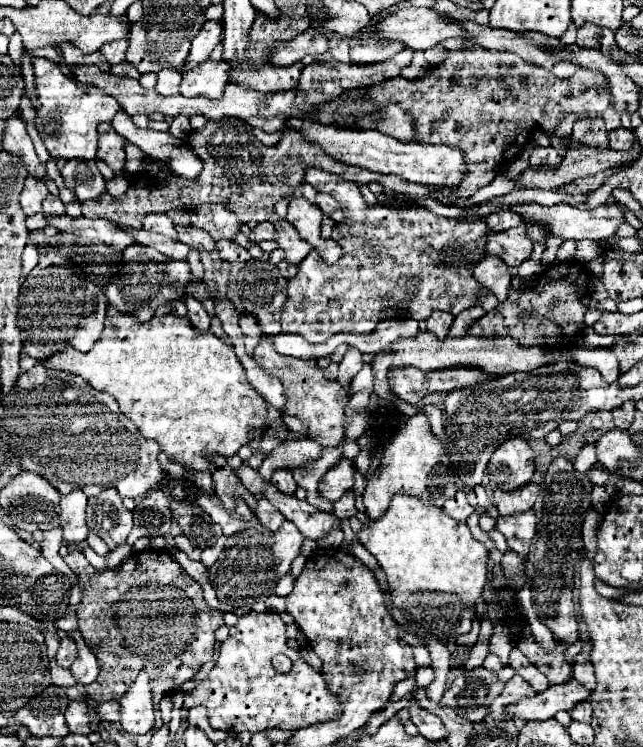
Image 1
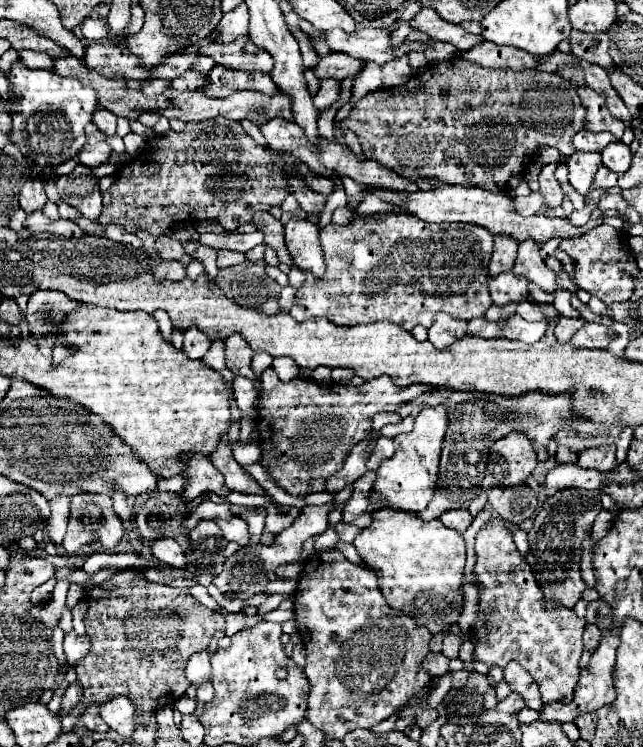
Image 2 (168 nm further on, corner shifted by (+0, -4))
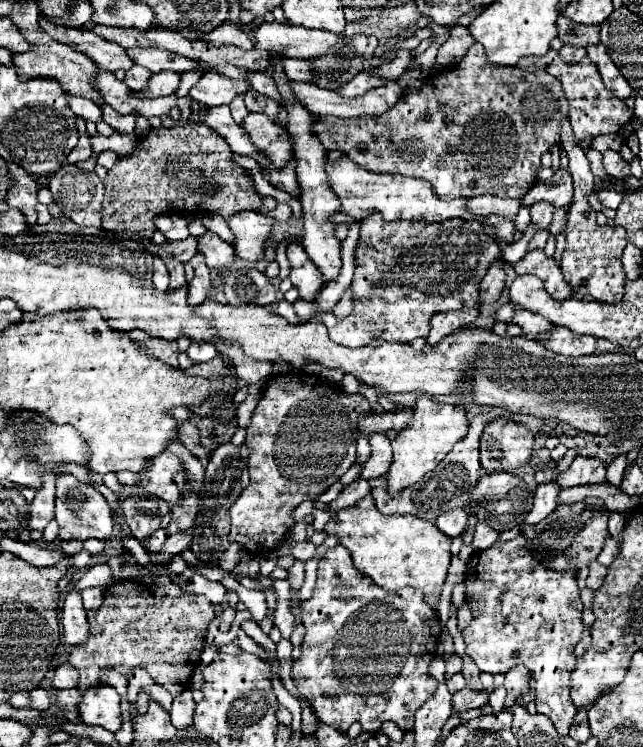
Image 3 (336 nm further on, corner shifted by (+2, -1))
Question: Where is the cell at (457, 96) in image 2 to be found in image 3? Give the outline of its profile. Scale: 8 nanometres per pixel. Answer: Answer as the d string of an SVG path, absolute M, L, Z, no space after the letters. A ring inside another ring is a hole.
M475 42L467 54L461 58L459 64L451 66L451 68L443 68L437 74L429 76L423 84L421 90L405 94L397 104L395 110L389 110L387 114L381 116L359 116L359 118L349 118L349 120L339 120L339 118L321 118L313 124L313 134L321 140L325 152L331 150L341 150L343 154L347 154L357 166L369 170L369 172L377 172L377 174L399 174L399 176L409 176L409 178L421 178L431 182L435 194L439 194L439 198L443 200L453 200L453 198L473 198L473 196L483 196L483 194L493 194L499 198L523 198L523 194L527 194L527 190L531 186L535 186L537 182L537 170L541 168L541 156L543 152L549 152L557 140L559 140L559 128L561 128L561 120L567 116L567 100L563 98L563 90L559 86L559 80L547 72L527 72L527 70L519 70L519 68L503 68L503 66L491 66L483 54L483 48Z

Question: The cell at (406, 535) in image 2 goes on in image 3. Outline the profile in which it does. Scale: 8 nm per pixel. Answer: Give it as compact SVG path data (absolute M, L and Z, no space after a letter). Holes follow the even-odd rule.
M367 494L355 506L339 510L331 522L323 528L325 534L337 536L339 544L343 544L355 562L355 568L369 576L377 586L397 592L405 586L423 590L425 602L431 608L437 608L441 586L447 578L447 568L451 562L449 544L451 538L443 536L433 522L419 520L415 516L385 516L375 510L371 496Z

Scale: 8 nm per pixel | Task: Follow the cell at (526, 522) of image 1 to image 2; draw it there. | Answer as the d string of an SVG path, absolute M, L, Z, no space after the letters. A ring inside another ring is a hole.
M491 519L483 529L477 533L475 539L475 551L477 551L477 563L475 563L475 575L481 585L479 589L479 617L473 623L473 637L477 641L475 647L475 659L491 665L505 667L509 659L515 659L521 663L535 683L539 685L541 699L543 703L549 701L571 701L573 699L573 689L579 681L579 657L583 651L583 631L587 621L579 619L573 609L565 609L561 605L543 609L541 599L543 593L533 577L531 567L527 561L517 553L517 547L513 543L513 533L507 527L505 521L501 519Z

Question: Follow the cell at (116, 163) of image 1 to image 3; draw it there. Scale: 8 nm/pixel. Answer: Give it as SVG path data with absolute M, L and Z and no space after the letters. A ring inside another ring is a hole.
M79 124L79 144L75 146L75 150L71 150L71 154L67 156L69 164L73 162L81 162L81 160L87 160L93 156L93 150L89 146L89 134L85 130L85 124Z

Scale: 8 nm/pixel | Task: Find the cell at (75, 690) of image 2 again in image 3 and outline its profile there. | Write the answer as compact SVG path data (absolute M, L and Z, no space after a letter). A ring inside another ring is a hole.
M65 662L57 666L55 676L53 676L53 688L65 690L65 688L77 688L77 684L79 684L79 672L71 664Z

